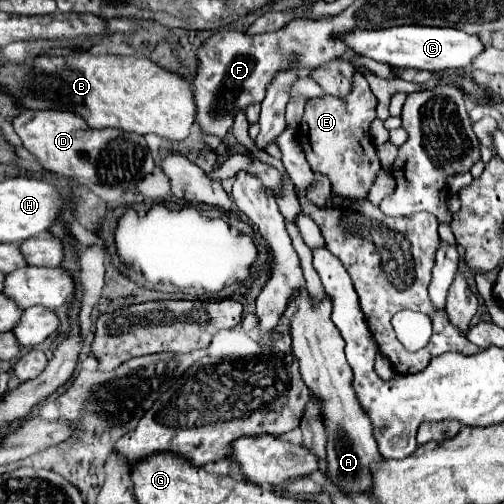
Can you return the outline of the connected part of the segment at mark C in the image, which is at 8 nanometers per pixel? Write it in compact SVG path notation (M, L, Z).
M404 25L390 29L356 29L344 35L350 51L358 55L366 55L374 61L392 65L392 67L414 67L428 71L444 71L444 69L470 69L474 57L484 51L484 43L478 35L468 35L464 31L456 31L454 27L422 27L422 25Z

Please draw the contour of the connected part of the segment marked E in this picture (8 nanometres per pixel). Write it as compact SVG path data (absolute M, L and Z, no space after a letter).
M362 73L354 75L354 87L346 99L326 95L324 99L310 99L306 103L302 123L300 123L300 143L306 149L312 149L314 155L306 155L312 163L312 171L324 173L332 181L332 197L344 197L354 201L364 201L368 189L374 183L374 177L380 169L376 151L366 151L362 145L370 141L368 127L376 119L376 97L372 95Z

